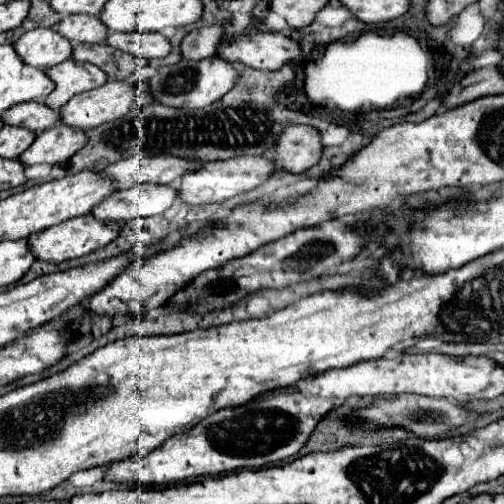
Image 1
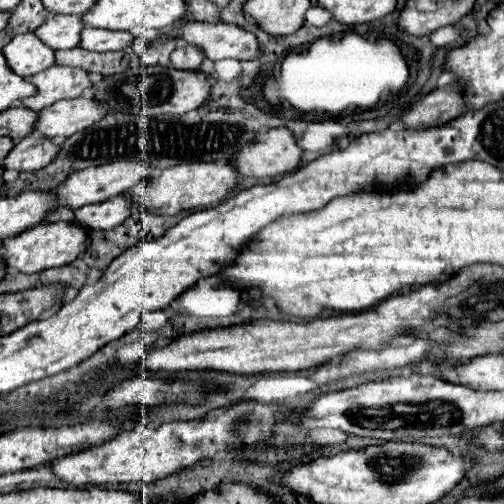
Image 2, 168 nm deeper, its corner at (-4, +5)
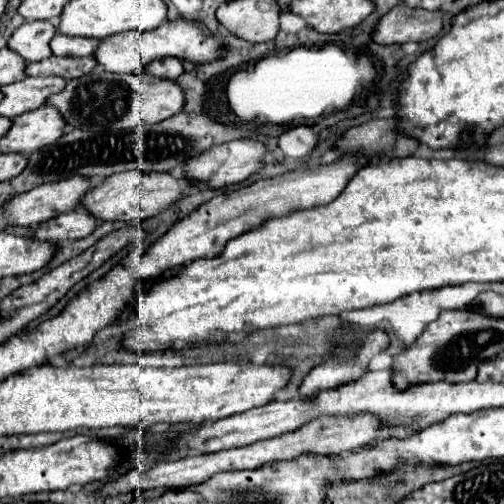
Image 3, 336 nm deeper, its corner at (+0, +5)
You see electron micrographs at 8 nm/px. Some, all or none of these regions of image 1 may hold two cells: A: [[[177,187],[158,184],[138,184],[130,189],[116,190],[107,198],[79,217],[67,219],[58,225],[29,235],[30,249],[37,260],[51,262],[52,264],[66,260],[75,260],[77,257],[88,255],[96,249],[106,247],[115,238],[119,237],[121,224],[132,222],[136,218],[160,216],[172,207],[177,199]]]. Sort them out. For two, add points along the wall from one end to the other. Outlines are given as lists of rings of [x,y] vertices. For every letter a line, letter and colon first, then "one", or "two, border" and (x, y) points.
A: two, border (90, 215), (100, 222), (119, 221), (121, 223)

